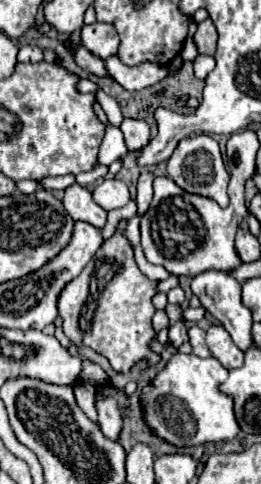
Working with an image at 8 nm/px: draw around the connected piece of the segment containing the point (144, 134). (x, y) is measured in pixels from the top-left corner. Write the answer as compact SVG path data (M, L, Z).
M122 119L120 131L124 135L128 151L140 151L140 147L144 147L144 143L150 139L150 127L142 119Z

